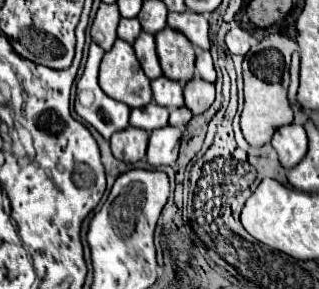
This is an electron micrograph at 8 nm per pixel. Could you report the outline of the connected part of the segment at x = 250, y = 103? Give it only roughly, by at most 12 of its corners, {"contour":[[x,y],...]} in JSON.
{"contour":[[244,94],[240,118],[250,146],[290,124],[286,94]]}

